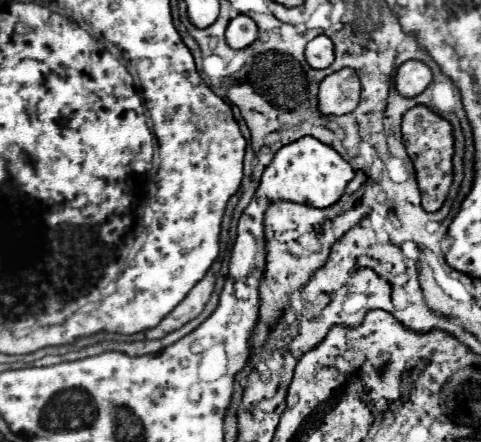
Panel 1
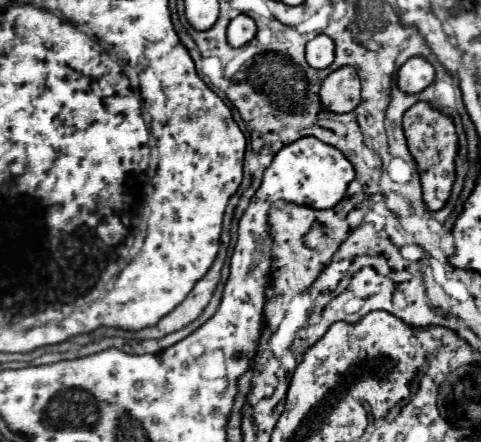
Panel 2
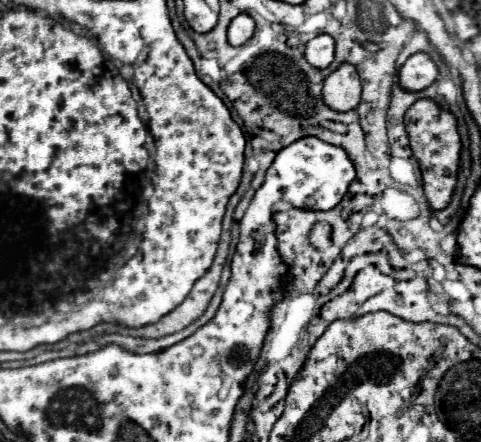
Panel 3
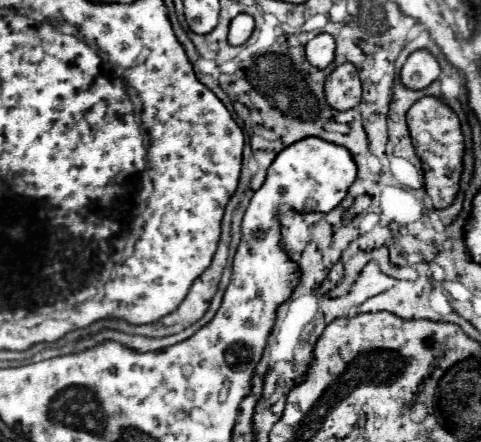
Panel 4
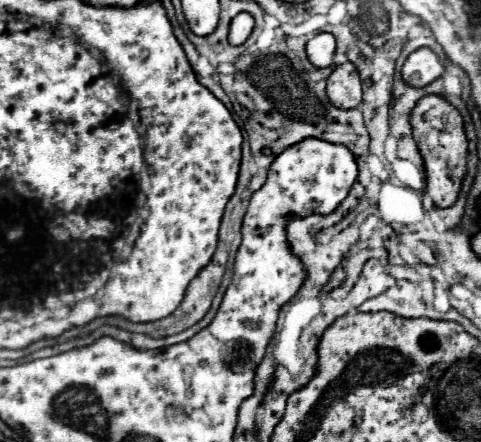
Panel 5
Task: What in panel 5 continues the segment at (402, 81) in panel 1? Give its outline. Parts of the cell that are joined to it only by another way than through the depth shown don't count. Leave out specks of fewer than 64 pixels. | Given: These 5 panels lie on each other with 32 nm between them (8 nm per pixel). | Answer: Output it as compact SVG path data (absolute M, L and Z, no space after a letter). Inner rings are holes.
M420 48L412 52L402 66L402 80L412 88L424 88L436 78L440 78L442 74L444 68L438 56L428 48Z

